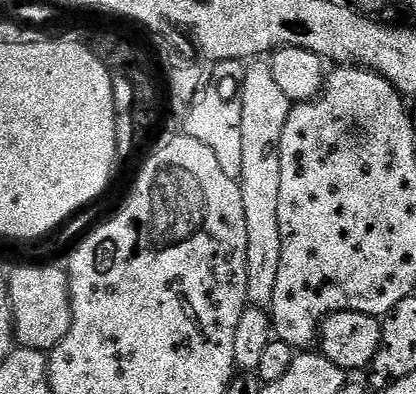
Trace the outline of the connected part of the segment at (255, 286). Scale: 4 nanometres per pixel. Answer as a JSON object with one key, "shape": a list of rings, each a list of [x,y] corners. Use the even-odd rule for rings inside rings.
{"shape":[[[250,64],[240,78],[244,136],[244,168],[240,185],[244,200],[244,220],[248,224],[248,296],[247,303],[268,308],[276,296],[276,275],[280,273],[280,136],[288,124],[291,102],[276,84],[269,65]]]}

